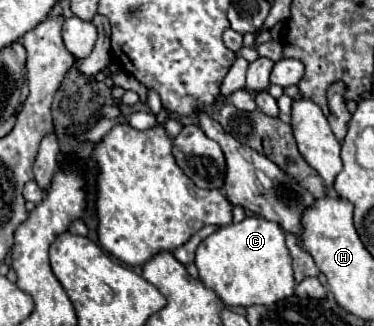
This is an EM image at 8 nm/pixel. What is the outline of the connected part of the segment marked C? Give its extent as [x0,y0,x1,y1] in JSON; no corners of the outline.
[196,216,296,306]

